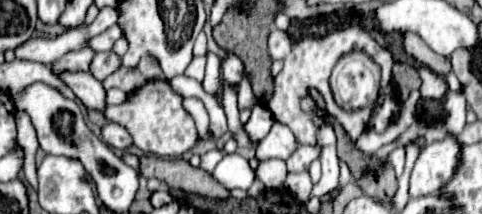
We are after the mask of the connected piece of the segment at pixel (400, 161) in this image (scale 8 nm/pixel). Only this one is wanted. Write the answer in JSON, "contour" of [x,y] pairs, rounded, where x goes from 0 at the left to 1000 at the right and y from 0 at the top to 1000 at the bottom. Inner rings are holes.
{"contour":[[[826,682],[822,701],[813,701],[813,720],[809,720],[809,738],[805,738],[805,757],[809,757],[809,766],[817,776],[817,794],[822,794],[822,822],[830,822],[834,794],[838,794],[838,738],[842,738],[838,682]]]}

